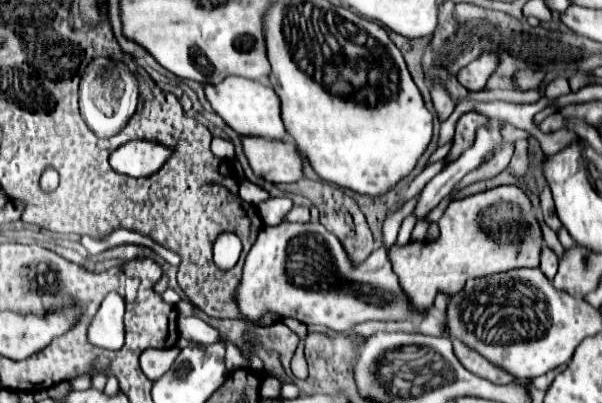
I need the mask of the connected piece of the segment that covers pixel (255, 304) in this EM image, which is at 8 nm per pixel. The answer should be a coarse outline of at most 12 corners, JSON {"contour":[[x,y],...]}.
{"contour":[[320,222],[266,226],[234,300],[350,332],[422,320],[384,246],[360,266]]}

